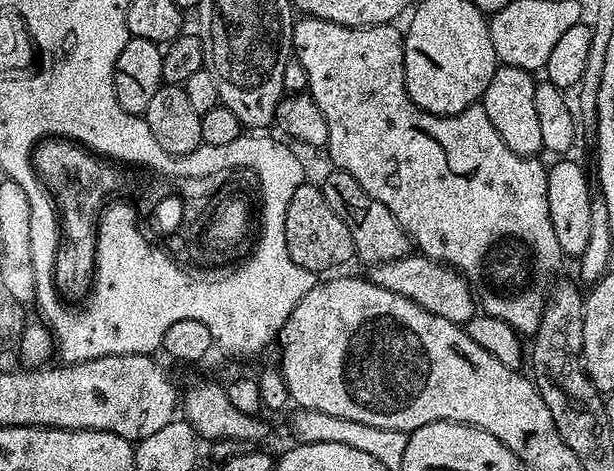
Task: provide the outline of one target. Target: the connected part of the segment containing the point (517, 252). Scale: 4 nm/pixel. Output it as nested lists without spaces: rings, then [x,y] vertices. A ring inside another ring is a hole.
[[[303,16],[294,22],[294,47],[293,56],[304,67],[308,75],[306,84],[308,94],[314,100],[324,119],[327,120],[328,135],[325,148],[328,150],[330,162],[335,170],[352,175],[356,183],[372,199],[384,203],[388,211],[392,211],[394,218],[400,223],[400,227],[416,246],[417,252],[424,257],[430,257],[444,265],[449,265],[465,277],[481,312],[489,317],[504,319],[520,335],[532,335],[538,329],[542,318],[542,312],[546,306],[546,296],[550,293],[550,287],[559,276],[558,268],[564,262],[564,254],[560,243],[556,243],[556,231],[552,231],[552,215],[548,211],[548,183],[546,182],[545,164],[541,165],[534,157],[521,157],[504,139],[500,139],[500,131],[492,127],[492,119],[484,111],[480,103],[469,105],[464,111],[453,113],[451,117],[438,117],[435,113],[429,113],[419,107],[406,90],[406,76],[404,75],[404,63],[402,62],[402,42],[404,33],[397,24],[369,25],[363,29],[353,29],[347,25],[337,25],[331,21],[325,21],[319,17]]]

